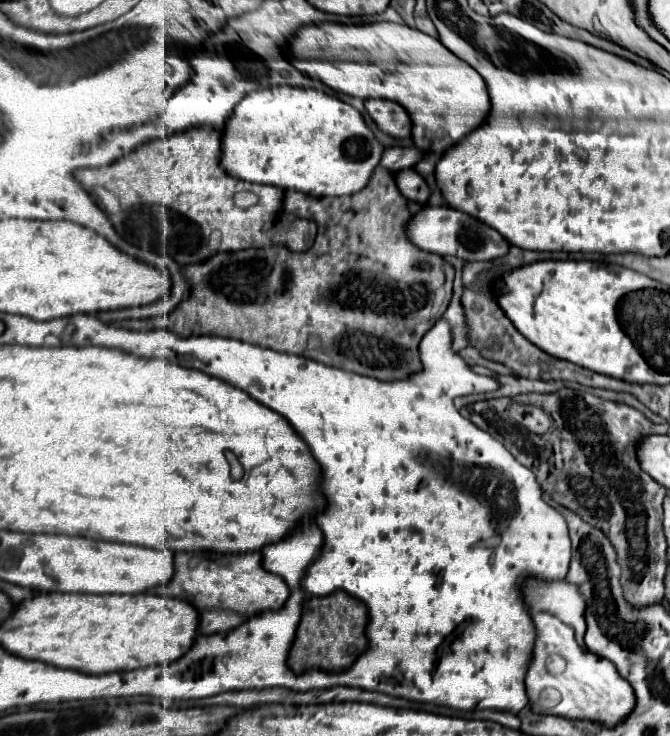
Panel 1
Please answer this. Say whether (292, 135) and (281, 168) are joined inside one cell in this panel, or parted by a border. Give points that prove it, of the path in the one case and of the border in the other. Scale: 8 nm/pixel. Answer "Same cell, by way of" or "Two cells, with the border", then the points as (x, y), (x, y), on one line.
Same cell, by way of (288, 150)

